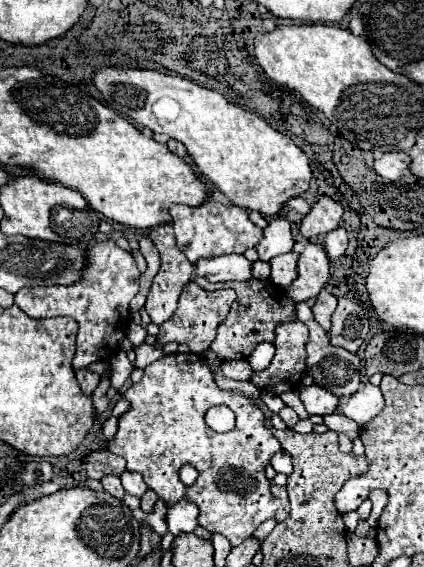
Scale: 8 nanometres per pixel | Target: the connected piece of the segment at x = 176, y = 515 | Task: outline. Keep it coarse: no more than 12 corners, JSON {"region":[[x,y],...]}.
{"region":[[178,502],[168,510],[170,534],[193,532],[198,506]]}

